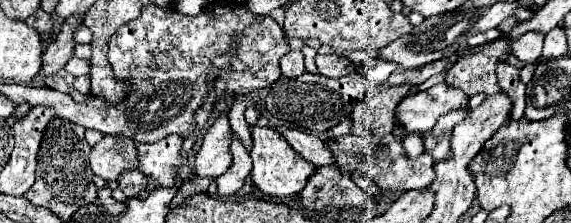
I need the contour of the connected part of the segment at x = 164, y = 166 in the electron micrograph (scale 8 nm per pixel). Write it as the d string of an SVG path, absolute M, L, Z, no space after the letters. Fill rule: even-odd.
M169 135L157 143L137 143L137 169L159 185L173 185L173 173L181 169L181 181L191 179L187 159L181 161L181 137Z

